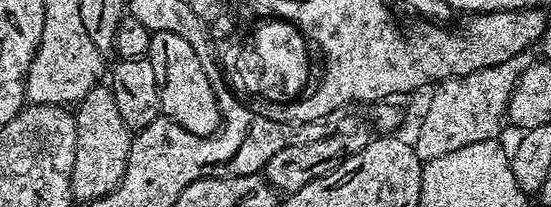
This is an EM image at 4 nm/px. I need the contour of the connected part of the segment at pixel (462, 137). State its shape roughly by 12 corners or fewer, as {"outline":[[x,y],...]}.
{"outline":[[525,51],[443,80],[412,143],[421,162],[496,139]]}

